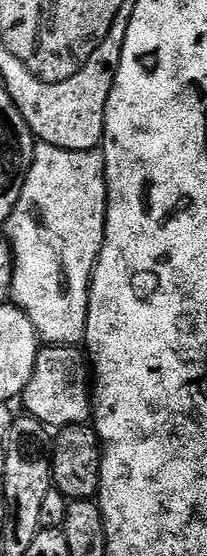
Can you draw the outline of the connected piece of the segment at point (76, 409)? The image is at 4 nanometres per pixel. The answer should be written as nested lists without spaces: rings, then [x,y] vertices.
[[[72,344],[42,347],[35,358],[31,380],[27,382],[19,400],[25,403],[24,411],[28,415],[34,416],[50,429],[85,424],[91,416],[91,372],[87,367],[86,353]]]

